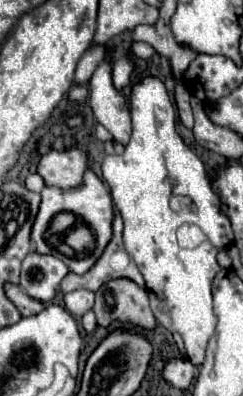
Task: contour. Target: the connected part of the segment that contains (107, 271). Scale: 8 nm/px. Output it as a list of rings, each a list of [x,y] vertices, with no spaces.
[[[117,215],[113,221],[113,239],[107,245],[105,253],[101,255],[101,259],[85,273],[85,275],[75,275],[75,273],[67,273],[67,277],[63,279],[63,293],[75,291],[75,289],[89,289],[89,291],[97,291],[101,285],[105,285],[107,281],[119,279],[119,277],[127,277],[131,281],[135,281],[141,289],[145,289],[145,281],[143,275],[139,273],[137,265],[133,261],[127,263],[125,269],[117,269],[113,265],[113,255],[117,249],[123,249],[123,221]]]

